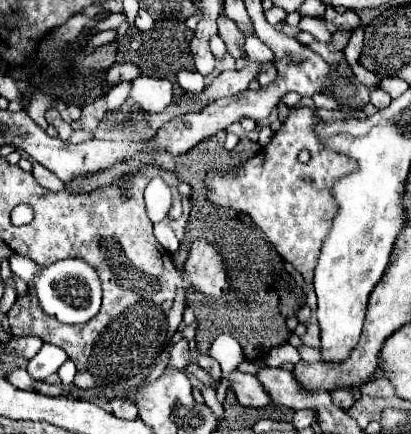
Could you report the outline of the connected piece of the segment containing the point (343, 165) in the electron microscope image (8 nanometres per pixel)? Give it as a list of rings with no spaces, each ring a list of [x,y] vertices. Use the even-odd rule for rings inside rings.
[[[293,107],[289,109],[281,129],[273,135],[269,147],[261,149],[239,171],[207,175],[209,201],[247,213],[251,221],[263,229],[281,257],[289,261],[305,277],[307,283],[313,281],[313,269],[317,265],[321,243],[337,211],[335,199],[331,197],[331,185],[355,169],[355,163],[349,157],[327,151],[313,135],[313,125],[317,121],[319,117],[315,111],[307,107]],[[301,149],[309,149],[309,163],[301,163],[297,159]],[[303,177],[311,177],[311,183],[307,183]]]

